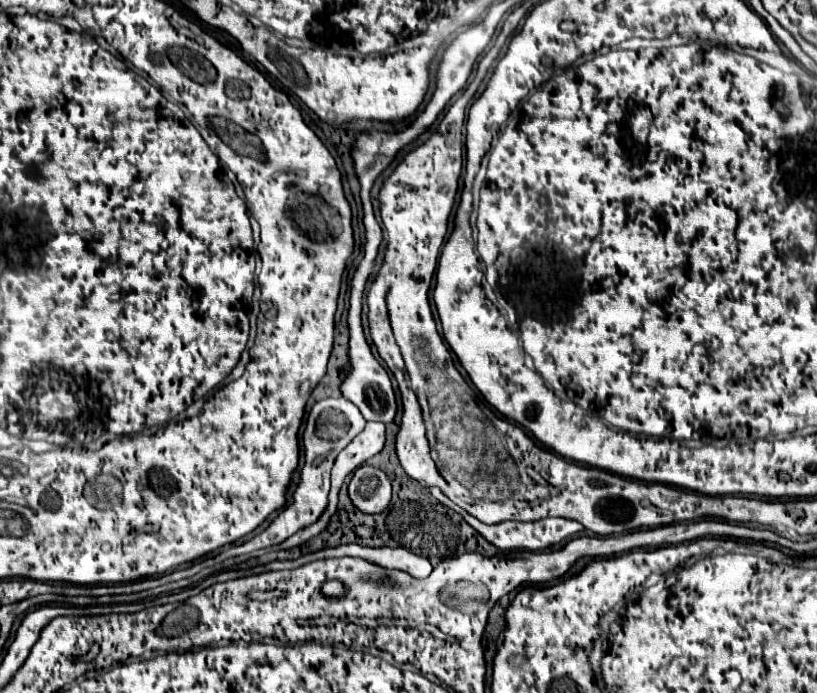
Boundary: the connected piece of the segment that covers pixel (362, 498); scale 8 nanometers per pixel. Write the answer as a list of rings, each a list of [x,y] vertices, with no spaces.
[[[364,465],[352,475],[348,495],[358,511],[366,515],[382,513],[390,505],[390,479],[382,469]]]

